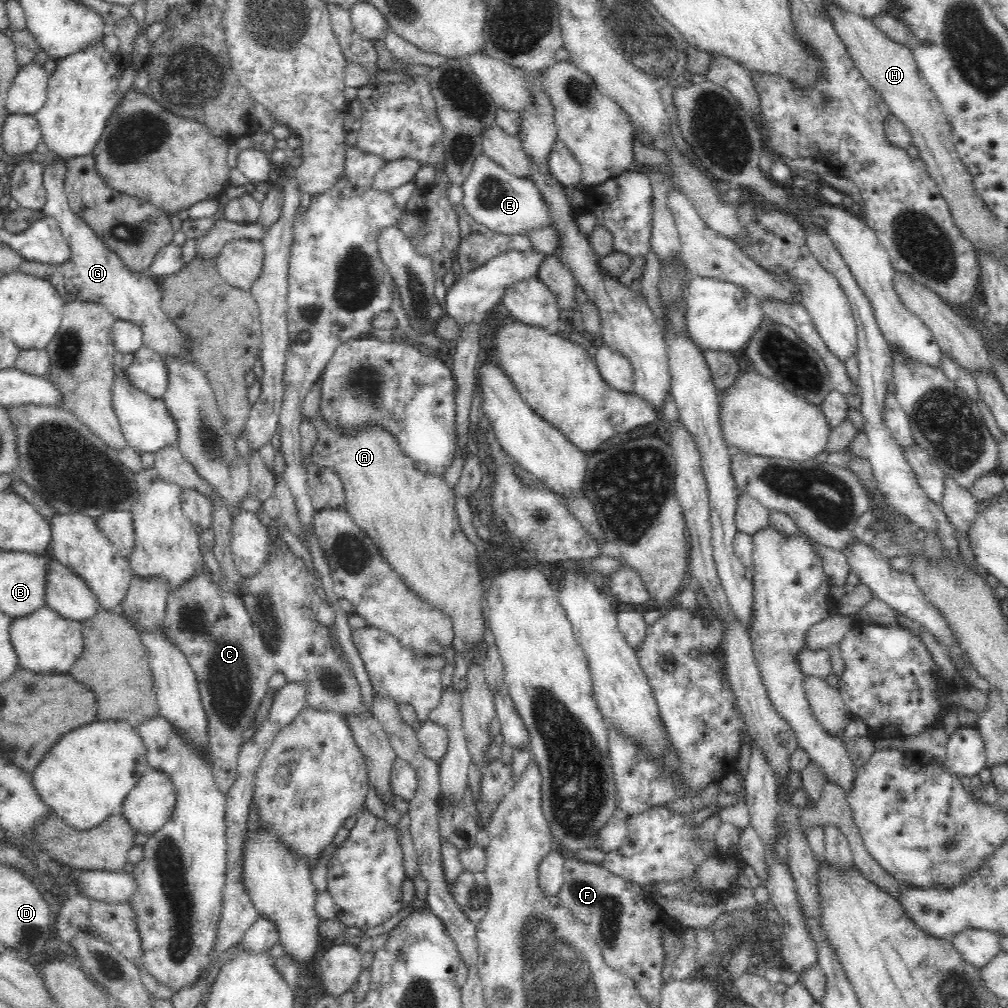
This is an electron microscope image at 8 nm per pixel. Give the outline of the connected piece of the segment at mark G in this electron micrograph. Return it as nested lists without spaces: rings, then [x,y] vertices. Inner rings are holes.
[[[56,158],[55,161],[42,162],[43,188],[46,192],[45,216],[56,219],[64,239],[70,245],[71,259],[64,264],[44,264],[38,261],[24,261],[19,268],[24,274],[48,279],[65,303],[74,301],[97,301],[115,320],[127,320],[140,327],[143,332],[143,346],[155,350],[161,356],[184,356],[190,360],[190,352],[184,347],[184,333],[168,319],[160,308],[162,291],[158,279],[143,271],[130,270],[90,228],[90,225],[69,207],[64,184],[67,177],[67,161]]]

